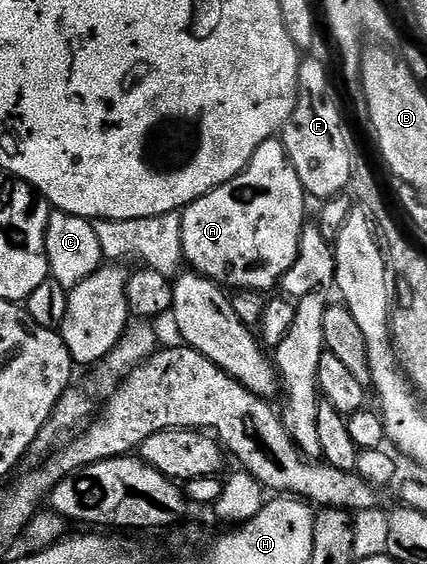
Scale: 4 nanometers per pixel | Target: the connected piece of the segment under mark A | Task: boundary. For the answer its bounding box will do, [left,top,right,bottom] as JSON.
[180,137,306,292]

